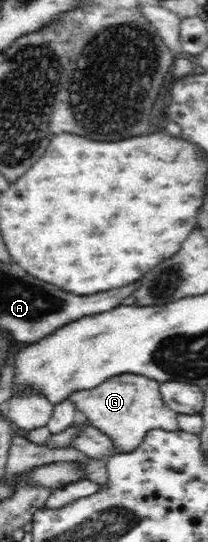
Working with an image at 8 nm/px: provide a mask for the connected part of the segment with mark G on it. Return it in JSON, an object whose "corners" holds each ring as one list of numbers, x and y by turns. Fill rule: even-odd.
{"corners":[[119,374,97,388,73,392,69,400,75,406,75,410,86,416,91,426,99,429,113,441,115,454,135,450,150,430,173,432,180,429,177,413,162,399,160,382,141,374]]}

